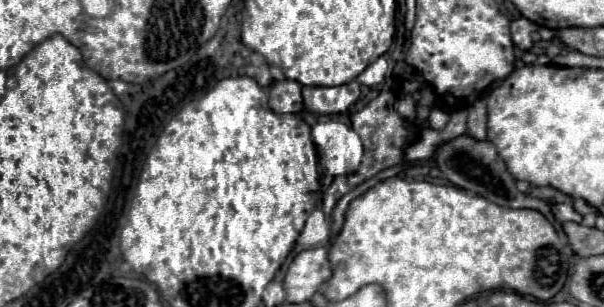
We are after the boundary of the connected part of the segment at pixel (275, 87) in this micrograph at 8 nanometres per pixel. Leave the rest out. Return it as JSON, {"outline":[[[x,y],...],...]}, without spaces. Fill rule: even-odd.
{"outline":[[[294,80],[272,82],[268,88],[268,106],[278,114],[300,114],[302,112],[302,86]]]}

